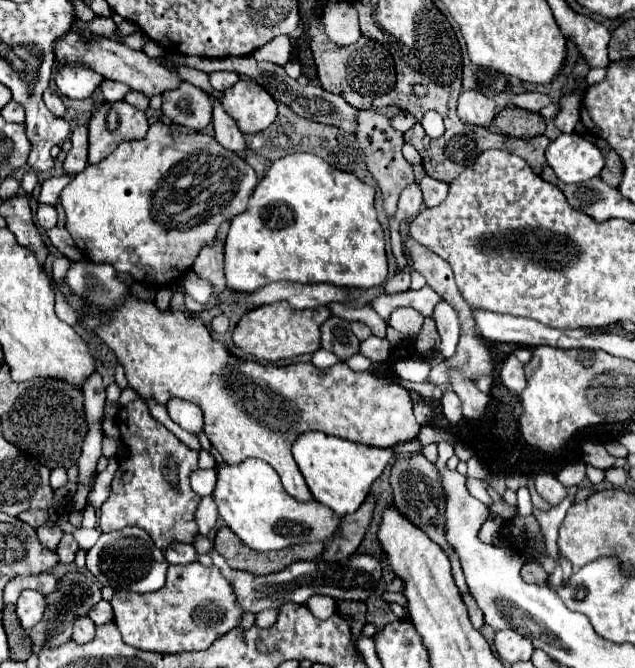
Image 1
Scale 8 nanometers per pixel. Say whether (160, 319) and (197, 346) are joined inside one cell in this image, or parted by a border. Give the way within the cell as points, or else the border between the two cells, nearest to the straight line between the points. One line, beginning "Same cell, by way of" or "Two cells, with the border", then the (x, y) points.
Same cell, by way of (180, 331)

